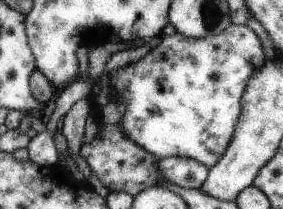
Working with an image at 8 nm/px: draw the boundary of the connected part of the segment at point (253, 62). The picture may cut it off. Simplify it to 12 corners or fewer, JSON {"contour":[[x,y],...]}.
{"contour":[[233,23],[108,72],[122,129],[211,168],[266,61]]}

